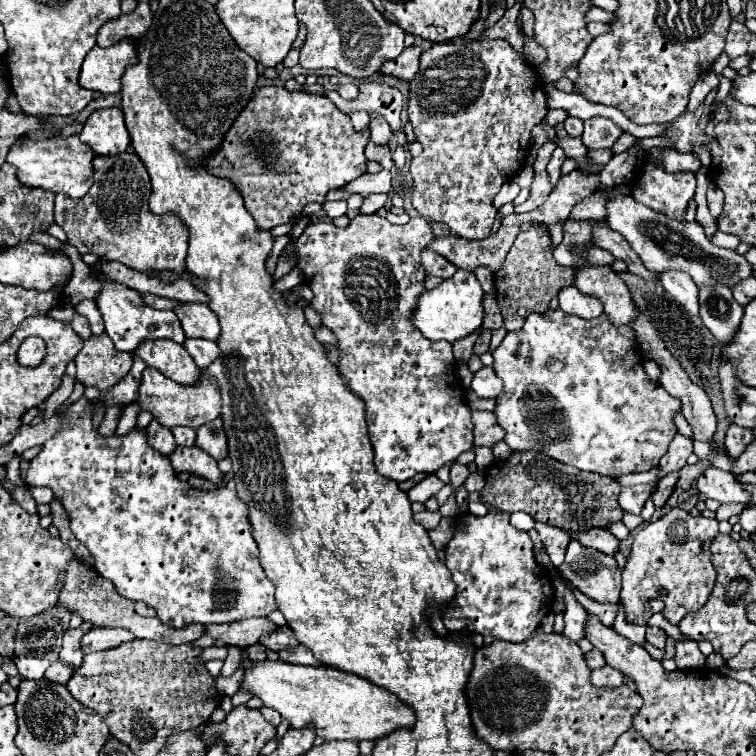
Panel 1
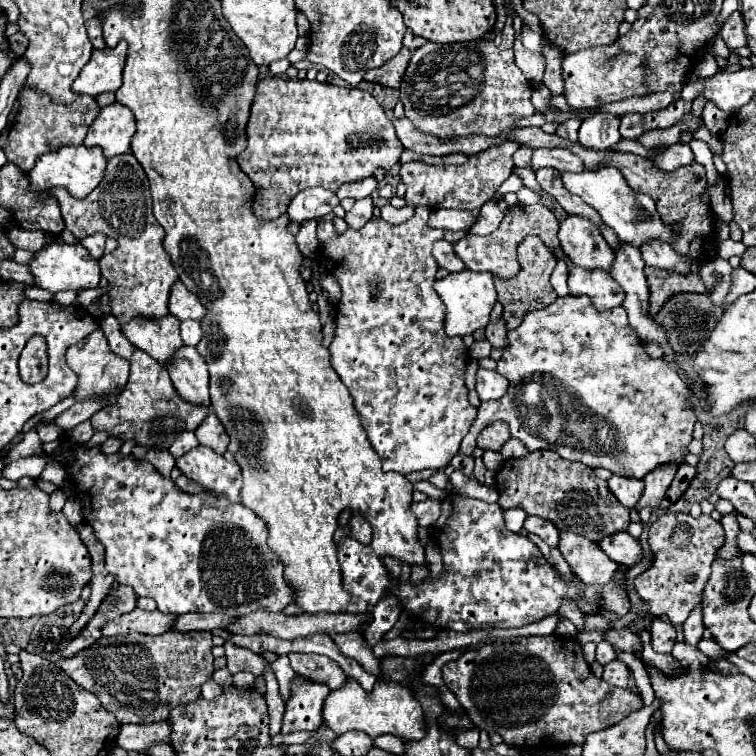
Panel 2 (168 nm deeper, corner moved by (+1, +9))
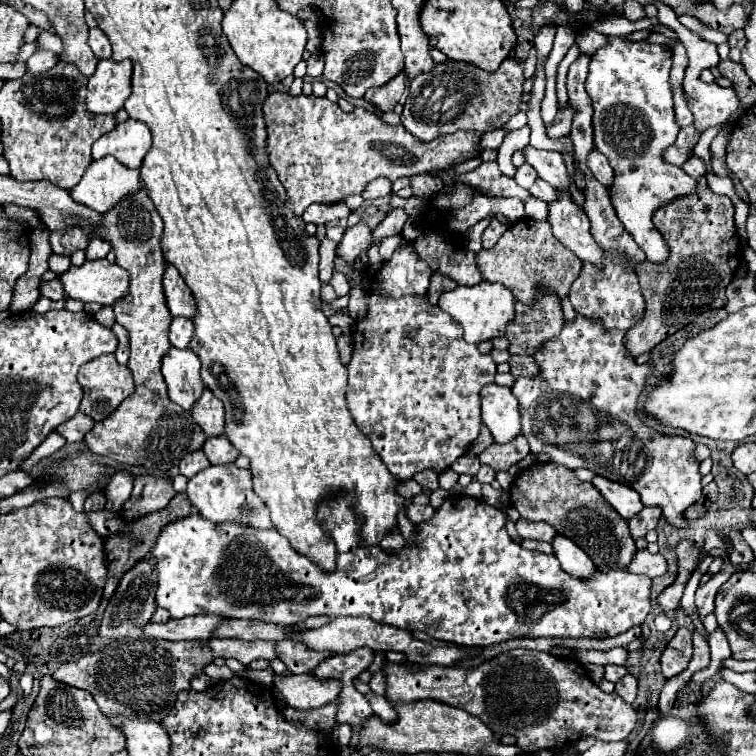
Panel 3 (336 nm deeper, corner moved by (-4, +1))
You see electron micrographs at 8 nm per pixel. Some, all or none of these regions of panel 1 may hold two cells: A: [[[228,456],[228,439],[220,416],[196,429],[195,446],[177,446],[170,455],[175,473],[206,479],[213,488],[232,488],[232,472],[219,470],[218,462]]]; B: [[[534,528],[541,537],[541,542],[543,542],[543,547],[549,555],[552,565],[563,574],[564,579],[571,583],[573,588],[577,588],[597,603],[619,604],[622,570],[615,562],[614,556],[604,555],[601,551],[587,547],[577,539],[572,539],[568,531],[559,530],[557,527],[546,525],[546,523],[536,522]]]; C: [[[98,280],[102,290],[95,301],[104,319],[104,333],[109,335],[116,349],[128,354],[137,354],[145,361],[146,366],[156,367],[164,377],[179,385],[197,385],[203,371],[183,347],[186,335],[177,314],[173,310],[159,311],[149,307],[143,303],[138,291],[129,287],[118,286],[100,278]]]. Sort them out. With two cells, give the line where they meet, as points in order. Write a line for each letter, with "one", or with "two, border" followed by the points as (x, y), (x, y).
A: two, border (195, 446), (198, 446), (218, 461)
B: two, border (571, 538), (566, 546), (563, 560), (556, 568)
C: two, border (182, 344), (170, 339), (156, 338), (143, 342), (134, 353)

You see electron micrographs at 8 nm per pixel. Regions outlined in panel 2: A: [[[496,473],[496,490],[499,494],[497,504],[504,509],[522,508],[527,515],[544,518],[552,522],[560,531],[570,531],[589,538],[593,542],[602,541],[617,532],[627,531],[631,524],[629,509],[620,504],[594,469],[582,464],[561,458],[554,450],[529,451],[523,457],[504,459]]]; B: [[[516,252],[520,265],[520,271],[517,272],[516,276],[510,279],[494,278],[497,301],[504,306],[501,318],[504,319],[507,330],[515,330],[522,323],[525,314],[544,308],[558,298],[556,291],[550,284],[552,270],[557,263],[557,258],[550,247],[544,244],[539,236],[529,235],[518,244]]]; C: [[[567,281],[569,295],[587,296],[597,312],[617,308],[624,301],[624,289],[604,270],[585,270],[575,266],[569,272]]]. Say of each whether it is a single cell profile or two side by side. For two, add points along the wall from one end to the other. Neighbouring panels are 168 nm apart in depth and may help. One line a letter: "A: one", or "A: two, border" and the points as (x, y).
A: one
B: one
C: one

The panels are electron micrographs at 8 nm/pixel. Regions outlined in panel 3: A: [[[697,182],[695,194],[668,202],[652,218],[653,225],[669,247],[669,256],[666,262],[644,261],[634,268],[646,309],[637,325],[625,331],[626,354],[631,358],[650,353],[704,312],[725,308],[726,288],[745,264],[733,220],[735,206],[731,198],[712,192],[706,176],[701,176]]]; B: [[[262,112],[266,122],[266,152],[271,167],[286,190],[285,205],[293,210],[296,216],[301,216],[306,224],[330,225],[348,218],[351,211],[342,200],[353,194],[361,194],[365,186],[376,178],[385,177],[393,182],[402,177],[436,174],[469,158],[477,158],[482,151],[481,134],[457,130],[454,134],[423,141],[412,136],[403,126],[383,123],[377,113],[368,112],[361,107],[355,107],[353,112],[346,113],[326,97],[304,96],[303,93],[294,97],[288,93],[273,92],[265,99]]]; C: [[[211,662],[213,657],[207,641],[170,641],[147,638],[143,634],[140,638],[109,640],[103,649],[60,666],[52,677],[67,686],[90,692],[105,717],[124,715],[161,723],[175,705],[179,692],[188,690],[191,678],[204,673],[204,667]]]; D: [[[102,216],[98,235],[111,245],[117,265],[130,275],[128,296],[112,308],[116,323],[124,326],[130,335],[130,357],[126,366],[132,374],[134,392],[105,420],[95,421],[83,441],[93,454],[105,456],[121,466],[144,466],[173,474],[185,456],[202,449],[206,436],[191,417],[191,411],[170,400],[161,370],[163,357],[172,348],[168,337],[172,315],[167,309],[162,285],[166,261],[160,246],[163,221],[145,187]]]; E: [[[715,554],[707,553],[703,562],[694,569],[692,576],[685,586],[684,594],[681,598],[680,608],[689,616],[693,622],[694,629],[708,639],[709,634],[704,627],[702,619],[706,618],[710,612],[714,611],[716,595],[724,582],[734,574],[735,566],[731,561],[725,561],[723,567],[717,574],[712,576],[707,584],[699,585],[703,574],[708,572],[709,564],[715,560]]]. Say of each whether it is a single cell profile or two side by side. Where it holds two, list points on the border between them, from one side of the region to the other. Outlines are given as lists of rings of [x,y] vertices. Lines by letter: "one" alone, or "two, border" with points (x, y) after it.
A: one
B: two, border (341, 203), (314, 202), (302, 212), (301, 216)
C: one
D: one
E: two, border (699, 585), (695, 590), (693, 602), (697, 614), (702, 618)

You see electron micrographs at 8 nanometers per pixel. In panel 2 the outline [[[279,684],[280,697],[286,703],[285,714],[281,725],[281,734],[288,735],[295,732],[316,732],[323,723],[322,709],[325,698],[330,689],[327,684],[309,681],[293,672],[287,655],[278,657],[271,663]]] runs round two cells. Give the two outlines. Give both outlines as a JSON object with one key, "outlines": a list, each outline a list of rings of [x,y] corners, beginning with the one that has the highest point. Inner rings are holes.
{"outlines":[[[[287,655],[278,657],[271,665],[278,680],[280,697],[284,703],[288,703],[288,700],[292,698],[291,682],[297,674],[293,672]]],[[[294,676],[291,682],[292,698],[286,703],[281,734],[316,732],[323,723],[323,704],[330,689],[327,684]]]]}

